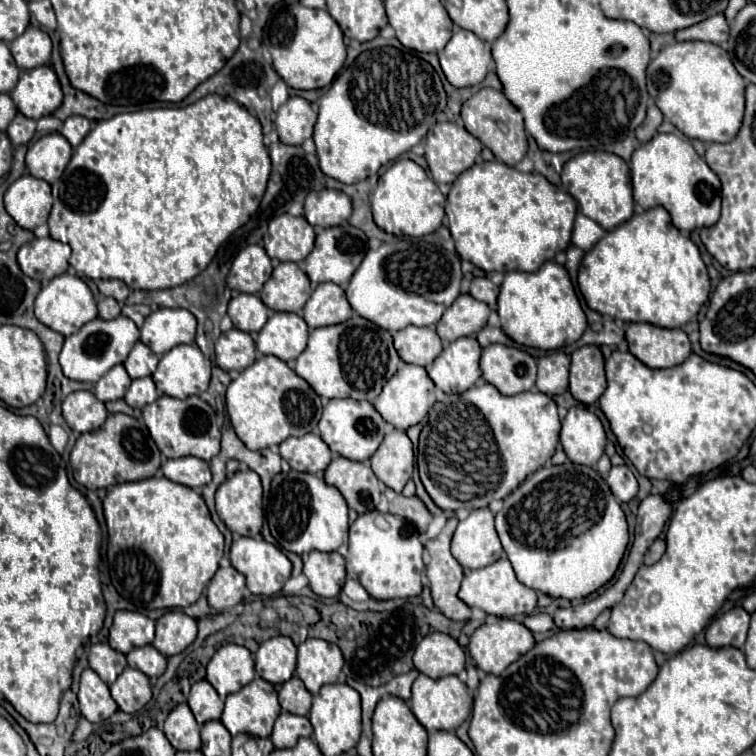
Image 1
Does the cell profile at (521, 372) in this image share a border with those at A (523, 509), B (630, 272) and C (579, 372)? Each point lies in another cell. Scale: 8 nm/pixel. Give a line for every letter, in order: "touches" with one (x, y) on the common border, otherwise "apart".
A: apart
B: apart
C: apart

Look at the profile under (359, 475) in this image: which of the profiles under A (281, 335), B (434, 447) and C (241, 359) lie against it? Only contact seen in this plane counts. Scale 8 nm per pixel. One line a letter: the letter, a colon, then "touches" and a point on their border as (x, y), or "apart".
A: apart
B: apart
C: apart

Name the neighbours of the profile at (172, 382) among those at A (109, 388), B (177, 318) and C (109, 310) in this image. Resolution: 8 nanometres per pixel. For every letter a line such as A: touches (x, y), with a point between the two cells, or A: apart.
A: apart
B: touches (174, 347)
C: apart

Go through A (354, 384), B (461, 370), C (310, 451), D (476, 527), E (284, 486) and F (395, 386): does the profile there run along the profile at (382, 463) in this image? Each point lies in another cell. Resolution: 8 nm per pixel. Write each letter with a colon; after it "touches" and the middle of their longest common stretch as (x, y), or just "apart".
A: apart
B: apart
C: apart
D: apart
E: apart
F: touches (398, 428)

